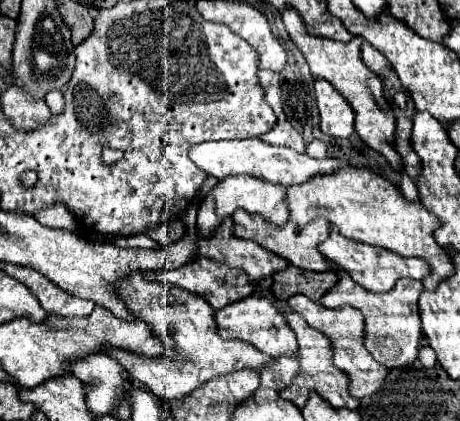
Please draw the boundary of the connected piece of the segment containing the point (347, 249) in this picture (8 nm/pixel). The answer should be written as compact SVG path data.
M337 228L331 230L327 242L323 242L319 246L319 250L323 250L323 254L329 260L335 260L359 286L363 286L369 292L375 294L383 294L395 288L397 280L401 278L413 278L413 280L423 280L429 276L429 264L421 258L403 258L399 254L391 254L389 250L371 246L371 244L363 244L363 242L355 242L355 240L347 240L339 234Z

